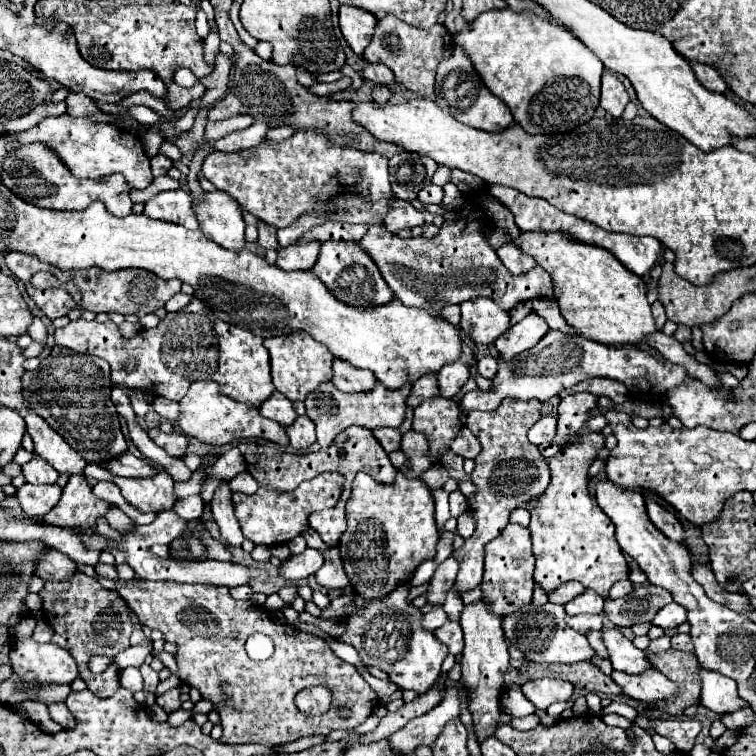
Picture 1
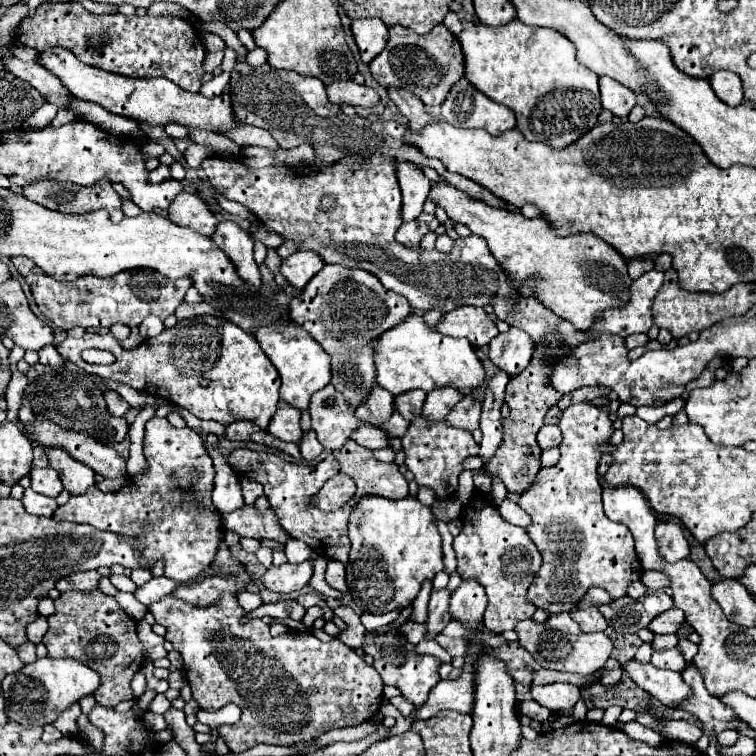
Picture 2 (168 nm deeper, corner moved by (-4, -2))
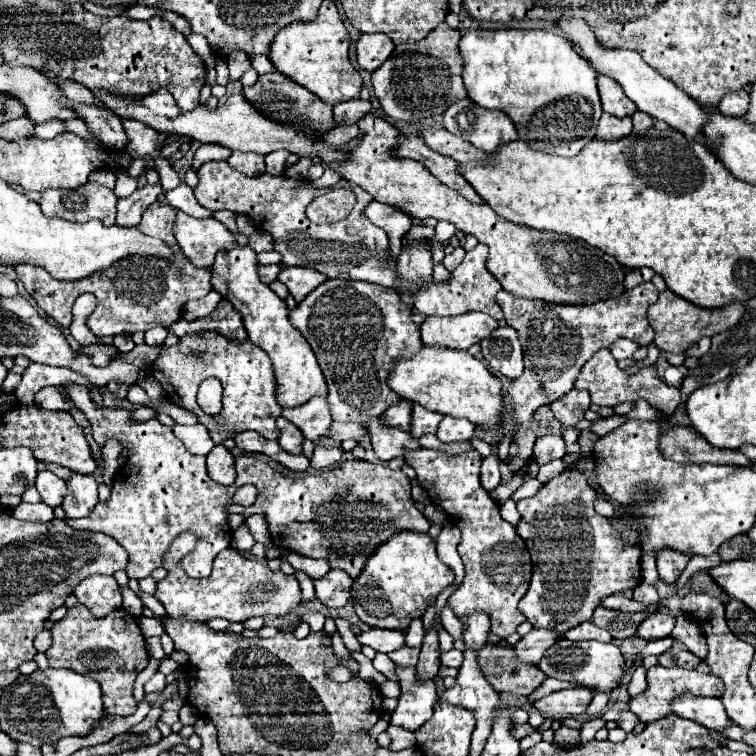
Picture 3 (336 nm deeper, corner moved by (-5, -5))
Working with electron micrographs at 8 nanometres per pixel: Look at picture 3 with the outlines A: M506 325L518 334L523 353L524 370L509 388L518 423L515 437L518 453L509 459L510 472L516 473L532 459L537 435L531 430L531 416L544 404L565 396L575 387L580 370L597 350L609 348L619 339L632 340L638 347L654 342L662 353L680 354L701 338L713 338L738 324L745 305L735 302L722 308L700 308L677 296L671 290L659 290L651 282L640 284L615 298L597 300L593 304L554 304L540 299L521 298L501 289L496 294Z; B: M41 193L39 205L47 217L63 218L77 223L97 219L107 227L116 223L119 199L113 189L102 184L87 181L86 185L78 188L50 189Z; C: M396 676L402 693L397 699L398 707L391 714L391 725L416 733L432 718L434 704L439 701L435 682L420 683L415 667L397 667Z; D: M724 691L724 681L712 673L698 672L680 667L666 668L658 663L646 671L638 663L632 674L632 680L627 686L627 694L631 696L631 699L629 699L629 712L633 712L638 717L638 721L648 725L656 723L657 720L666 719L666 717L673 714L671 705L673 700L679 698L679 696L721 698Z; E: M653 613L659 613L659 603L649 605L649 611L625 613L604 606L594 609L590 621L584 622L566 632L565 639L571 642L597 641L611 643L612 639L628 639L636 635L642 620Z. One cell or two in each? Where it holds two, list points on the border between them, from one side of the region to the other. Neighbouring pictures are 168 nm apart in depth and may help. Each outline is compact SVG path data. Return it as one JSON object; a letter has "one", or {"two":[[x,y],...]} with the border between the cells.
{"A":{"two":[[659,292],[656,301],[646,311],[647,322],[654,332],[653,341]]},"B":"one","C":"one","D":{"two":[[647,671],[645,688],[631,697]]},"E":{"two":[[588,621],[605,629],[613,637]]}}

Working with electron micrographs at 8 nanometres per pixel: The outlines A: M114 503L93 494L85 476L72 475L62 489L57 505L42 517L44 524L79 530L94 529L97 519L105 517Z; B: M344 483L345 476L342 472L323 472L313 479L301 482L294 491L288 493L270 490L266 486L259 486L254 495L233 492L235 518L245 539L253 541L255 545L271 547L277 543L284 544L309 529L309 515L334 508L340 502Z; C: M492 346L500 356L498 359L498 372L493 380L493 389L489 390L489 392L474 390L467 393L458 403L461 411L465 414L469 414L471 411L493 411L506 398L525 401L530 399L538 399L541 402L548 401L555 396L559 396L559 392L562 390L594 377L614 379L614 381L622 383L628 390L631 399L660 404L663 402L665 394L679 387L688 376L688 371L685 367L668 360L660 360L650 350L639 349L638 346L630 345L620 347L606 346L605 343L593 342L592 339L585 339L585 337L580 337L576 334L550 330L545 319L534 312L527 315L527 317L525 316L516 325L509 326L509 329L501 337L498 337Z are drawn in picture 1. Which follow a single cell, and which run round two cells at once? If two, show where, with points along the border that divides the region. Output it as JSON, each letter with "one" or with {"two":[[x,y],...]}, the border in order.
{"A":"one","B":"one","C":{"two":[[550,330],[532,347],[520,352],[511,359],[499,358]]}}

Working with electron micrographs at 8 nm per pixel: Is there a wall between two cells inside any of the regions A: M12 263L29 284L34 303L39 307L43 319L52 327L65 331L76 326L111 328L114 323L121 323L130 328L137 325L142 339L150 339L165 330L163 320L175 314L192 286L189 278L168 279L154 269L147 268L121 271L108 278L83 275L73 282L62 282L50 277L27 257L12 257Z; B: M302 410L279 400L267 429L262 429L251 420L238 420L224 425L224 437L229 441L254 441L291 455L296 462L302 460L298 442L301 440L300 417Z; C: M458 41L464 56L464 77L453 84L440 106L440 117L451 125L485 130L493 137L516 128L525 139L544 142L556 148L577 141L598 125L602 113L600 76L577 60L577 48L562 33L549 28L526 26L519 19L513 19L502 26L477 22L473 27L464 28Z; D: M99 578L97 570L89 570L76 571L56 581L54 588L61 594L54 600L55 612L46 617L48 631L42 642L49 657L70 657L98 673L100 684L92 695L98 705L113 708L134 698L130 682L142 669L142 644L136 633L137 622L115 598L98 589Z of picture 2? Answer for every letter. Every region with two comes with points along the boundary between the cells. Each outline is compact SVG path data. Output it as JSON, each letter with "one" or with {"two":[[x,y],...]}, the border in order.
{"A":{"two":[[162,320],[151,313],[138,326]]},"B":{"two":[[266,430],[283,440],[297,442]]},"C":{"two":[[464,75],[491,99],[506,105],[515,117],[516,127]]},"D":{"two":[[97,588],[90,588],[88,590],[71,589],[61,592]]}}

